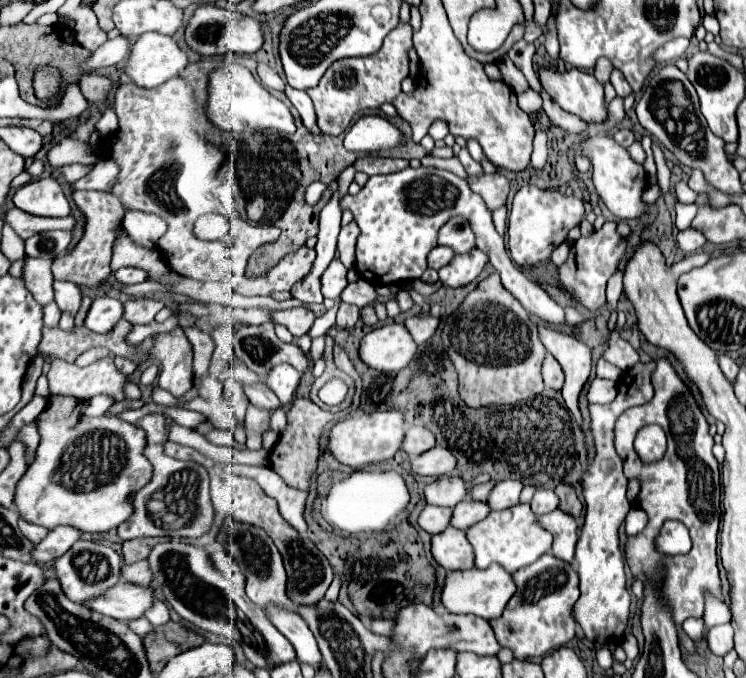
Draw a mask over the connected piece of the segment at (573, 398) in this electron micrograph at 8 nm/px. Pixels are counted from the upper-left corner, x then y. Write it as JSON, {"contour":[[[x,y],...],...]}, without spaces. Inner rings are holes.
{"contour":[[[541,322],[537,326],[539,326],[539,336],[541,336],[543,346],[547,348],[547,352],[551,352],[555,356],[555,360],[561,364],[561,368],[565,372],[565,384],[561,390],[563,400],[581,424],[577,398],[591,374],[591,348],[587,344],[579,342],[573,334],[565,334],[565,332],[555,330]]]}

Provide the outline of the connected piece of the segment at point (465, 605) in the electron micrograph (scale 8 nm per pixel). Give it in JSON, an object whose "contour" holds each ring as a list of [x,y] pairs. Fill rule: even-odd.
{"contour":[[[491,564],[485,570],[467,568],[467,570],[447,572],[441,590],[441,602],[453,614],[475,614],[485,620],[491,620],[501,616],[505,604],[513,594],[515,594],[515,582],[511,574],[505,572],[499,564]]]}

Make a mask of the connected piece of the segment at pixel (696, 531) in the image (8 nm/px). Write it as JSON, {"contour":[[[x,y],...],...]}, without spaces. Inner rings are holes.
{"contour":[[[657,358],[651,380],[655,386],[653,400],[629,408],[615,426],[615,448],[619,456],[625,458],[625,476],[629,480],[639,480],[635,504],[649,516],[649,524],[643,532],[627,536],[625,560],[635,578],[643,582],[653,580],[657,584],[661,602],[671,608],[673,622],[681,624],[691,616],[703,616],[703,590],[721,596],[717,568],[717,526],[721,518],[719,464],[711,452],[713,436],[709,434],[709,424],[689,386],[677,376],[669,358]],[[645,424],[659,424],[667,434],[667,452],[659,462],[641,462],[633,448],[633,440]],[[665,520],[679,520],[689,528],[693,540],[693,550],[689,554],[667,558],[667,554],[657,552],[655,538]]]}

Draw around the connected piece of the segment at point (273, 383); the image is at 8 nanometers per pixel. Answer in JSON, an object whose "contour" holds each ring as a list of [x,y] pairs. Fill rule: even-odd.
{"contour":[[[279,364],[267,374],[267,386],[279,396],[279,400],[293,400],[295,398],[295,388],[301,382],[301,374],[289,366],[289,364]]]}

